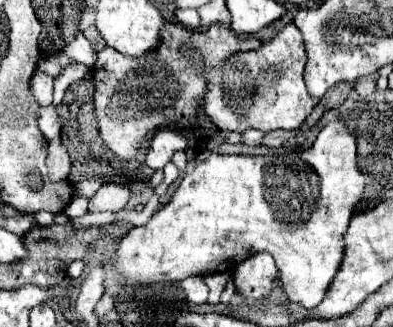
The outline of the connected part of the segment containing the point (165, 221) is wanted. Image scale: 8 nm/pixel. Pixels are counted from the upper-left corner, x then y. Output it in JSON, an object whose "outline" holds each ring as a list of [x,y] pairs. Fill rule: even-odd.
{"outline":[[[339,120],[329,122],[319,132],[315,144],[303,152],[287,152],[283,156],[211,154],[183,176],[173,198],[157,210],[145,226],[127,232],[117,244],[109,264],[119,276],[123,276],[127,294],[135,296],[137,286],[179,282],[187,276],[207,276],[213,272],[231,272],[245,258],[257,252],[269,252],[277,264],[277,280],[287,298],[305,308],[315,308],[323,300],[341,266],[343,234],[351,222],[355,206],[361,202],[363,188],[365,176],[357,166],[357,138]]]}

